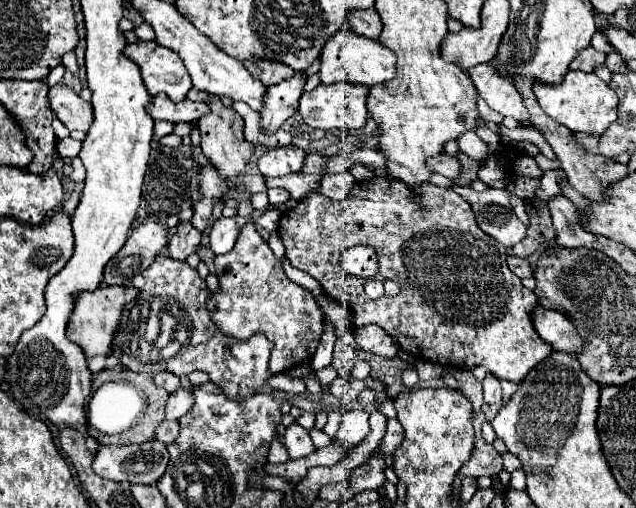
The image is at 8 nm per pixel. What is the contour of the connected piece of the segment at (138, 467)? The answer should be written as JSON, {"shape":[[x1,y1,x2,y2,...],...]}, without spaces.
{"shape":[[151,439,151,441,145,441,141,445,125,445,125,447,101,445,93,457,93,471,105,479,111,479,111,481,129,481,129,483,153,485,165,473,167,463,169,463,169,455,167,455,165,443]]}

